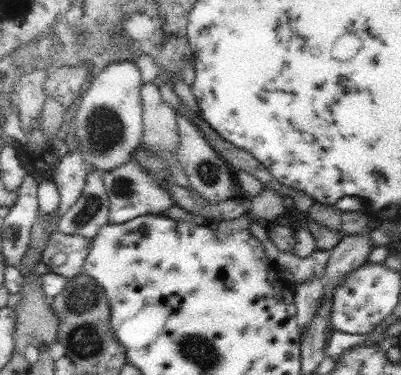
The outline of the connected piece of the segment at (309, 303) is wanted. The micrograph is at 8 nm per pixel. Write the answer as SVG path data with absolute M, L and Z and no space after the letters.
M314 276L307 282L294 287L297 324L301 334L315 318L318 309L322 307L323 282L320 277Z

